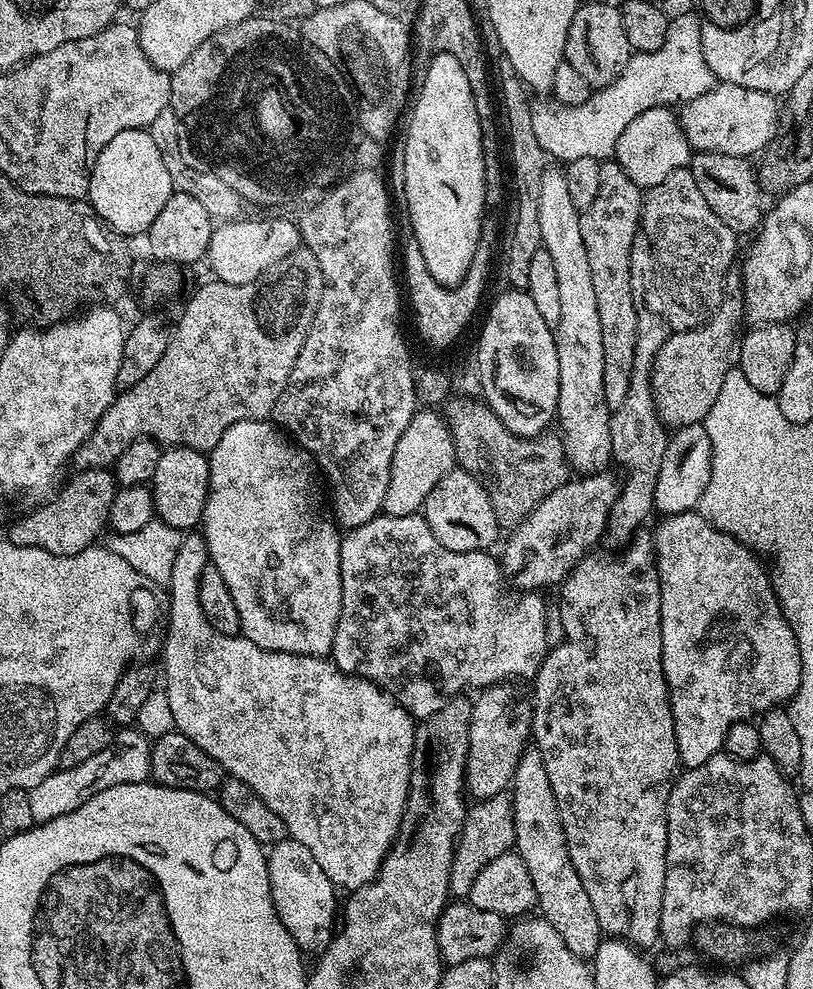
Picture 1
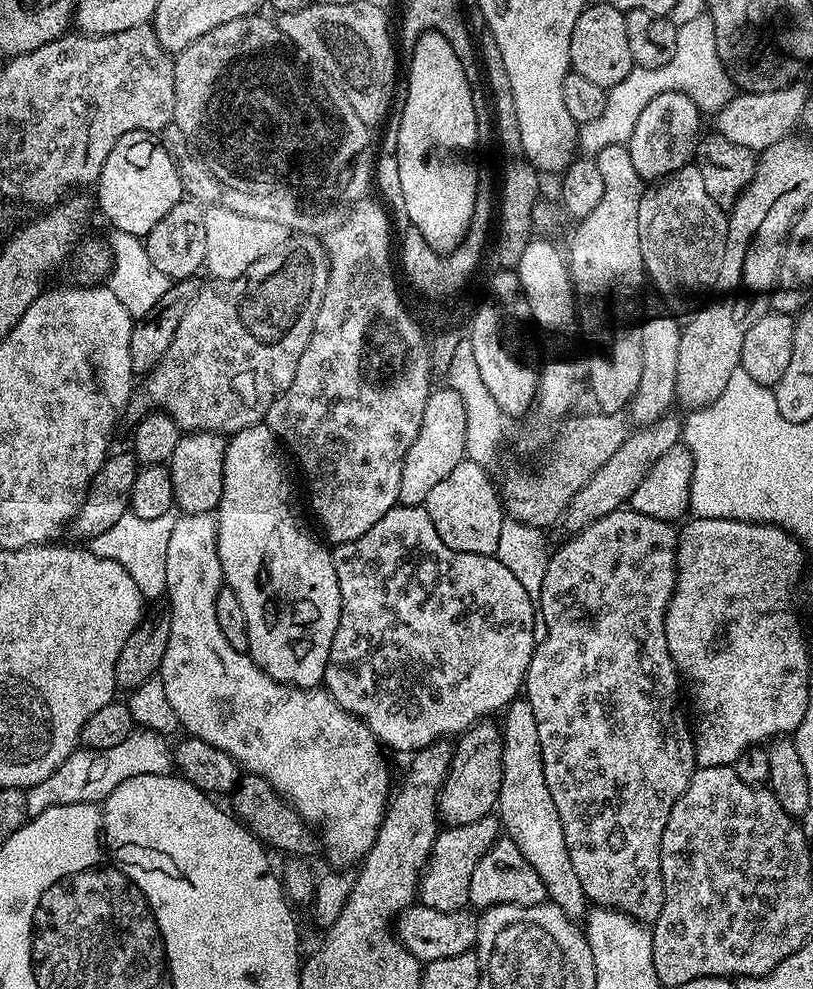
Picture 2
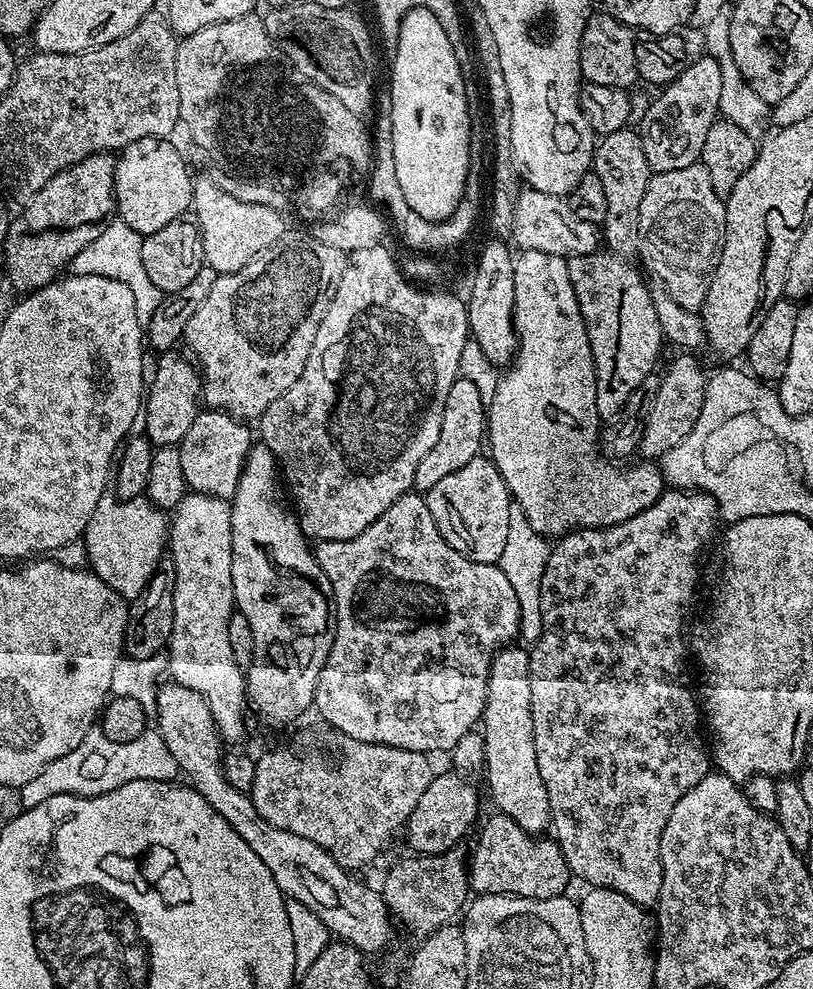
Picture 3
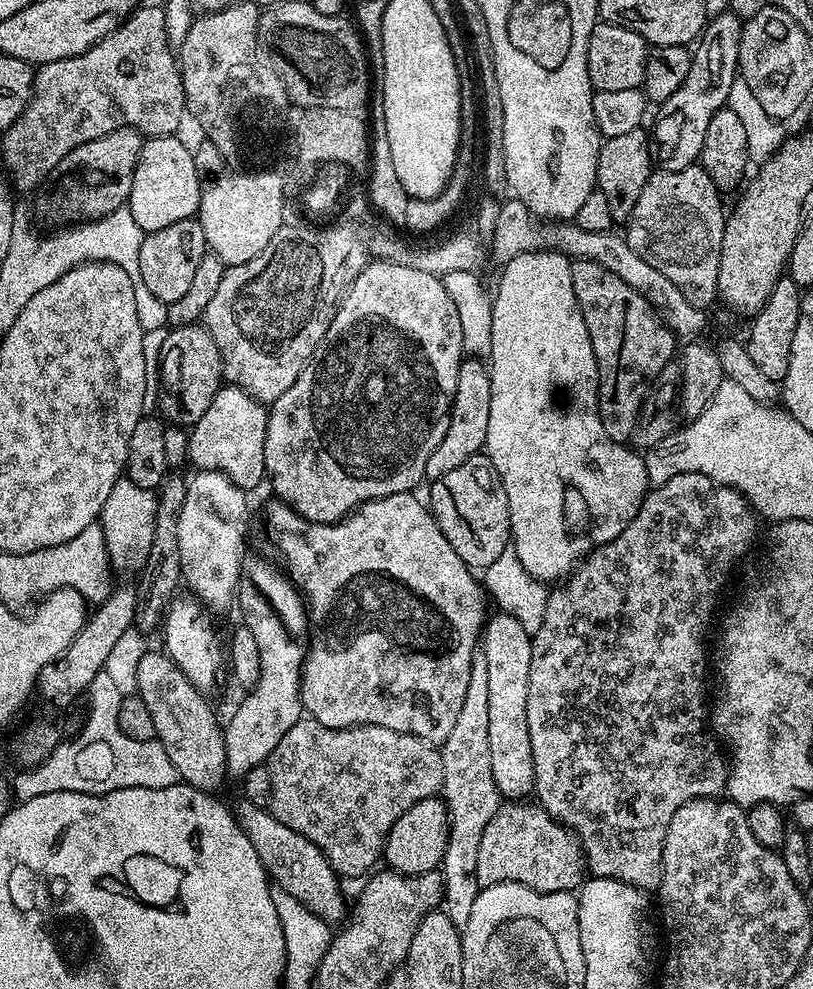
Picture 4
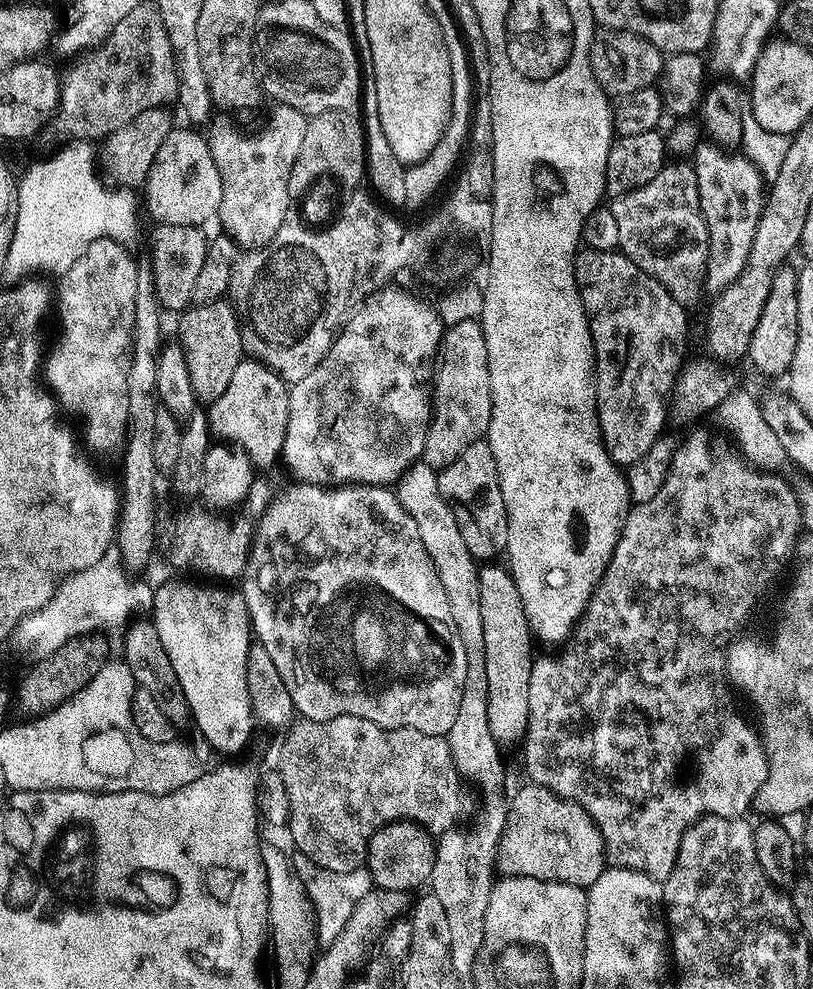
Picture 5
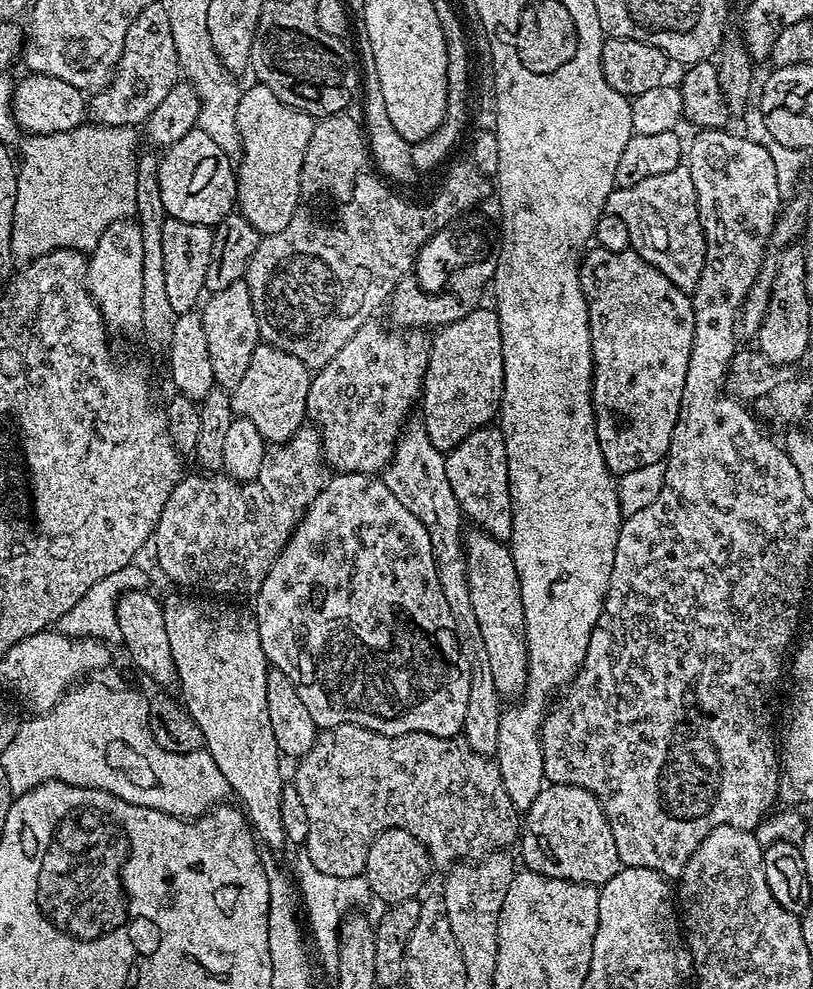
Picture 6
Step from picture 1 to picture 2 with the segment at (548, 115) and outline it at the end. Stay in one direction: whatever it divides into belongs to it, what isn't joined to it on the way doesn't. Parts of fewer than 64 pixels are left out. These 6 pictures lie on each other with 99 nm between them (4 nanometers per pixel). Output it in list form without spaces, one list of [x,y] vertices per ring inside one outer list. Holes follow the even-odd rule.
[[[707,11],[698,14],[698,18],[677,27],[676,37],[678,46],[674,46],[674,58],[670,58],[666,66],[634,66],[630,74],[622,78],[622,82],[607,89],[606,110],[602,110],[602,118],[594,118],[594,122],[586,122],[579,129],[578,144],[585,153],[595,154],[606,150],[606,146],[627,144],[630,134],[634,134],[634,126],[642,110],[646,110],[646,106],[650,106],[650,102],[654,102],[658,94],[686,94],[704,114],[720,112],[722,106],[732,101],[734,81],[732,73],[728,71],[718,54],[718,44],[714,42],[714,18],[709,16]]]

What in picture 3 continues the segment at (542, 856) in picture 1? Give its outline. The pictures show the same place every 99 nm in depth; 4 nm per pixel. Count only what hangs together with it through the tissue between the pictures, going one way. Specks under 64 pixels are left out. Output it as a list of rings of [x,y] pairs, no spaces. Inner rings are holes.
[[[509,646],[501,648],[492,660],[488,671],[488,697],[482,717],[482,735],[484,738],[483,775],[488,775],[488,792],[496,803],[495,811],[508,816],[522,830],[529,834],[544,834],[552,823],[550,798],[546,798],[546,782],[538,774],[538,754],[534,750],[534,722],[530,710],[530,652],[527,647]]]

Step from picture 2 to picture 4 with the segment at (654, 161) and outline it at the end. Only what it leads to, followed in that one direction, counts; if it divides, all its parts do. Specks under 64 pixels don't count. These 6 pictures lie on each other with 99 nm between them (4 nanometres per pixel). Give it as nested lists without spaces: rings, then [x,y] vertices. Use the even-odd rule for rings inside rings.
[[[729,10],[709,19],[692,52],[692,65],[690,74],[686,74],[686,82],[682,82],[682,86],[678,86],[678,90],[659,105],[656,125],[650,128],[650,144],[654,149],[655,163],[665,172],[682,170],[699,161],[710,118],[727,105],[730,86],[738,79],[740,66],[742,20],[734,12]]]

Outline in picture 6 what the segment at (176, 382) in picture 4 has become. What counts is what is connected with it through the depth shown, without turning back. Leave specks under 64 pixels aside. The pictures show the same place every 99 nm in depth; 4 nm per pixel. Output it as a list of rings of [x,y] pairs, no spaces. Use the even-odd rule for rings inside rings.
[[[239,280],[234,282],[234,286],[226,286],[226,290],[211,293],[203,304],[199,313],[202,330],[206,330],[206,350],[210,352],[212,379],[220,386],[235,386],[242,374],[246,374],[246,366],[250,366],[250,354],[254,354],[257,344],[261,343],[250,292],[243,280]]]

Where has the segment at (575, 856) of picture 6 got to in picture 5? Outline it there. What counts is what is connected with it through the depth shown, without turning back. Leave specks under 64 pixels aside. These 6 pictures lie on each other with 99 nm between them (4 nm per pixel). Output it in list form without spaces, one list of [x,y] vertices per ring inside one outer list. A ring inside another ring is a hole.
[[[524,782],[513,796],[511,793],[507,805],[508,817],[500,835],[500,844],[496,847],[494,867],[501,877],[538,878],[550,882],[573,884],[587,890],[604,873],[606,857],[600,831],[580,806],[573,804],[570,800],[562,800],[550,789],[531,782]]]

